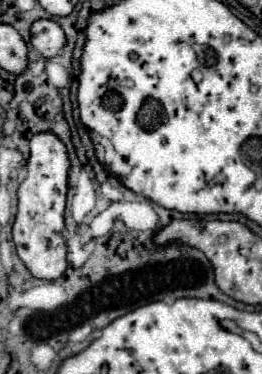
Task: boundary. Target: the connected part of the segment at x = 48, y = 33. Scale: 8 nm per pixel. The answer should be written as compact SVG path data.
M37 20L31 26L31 44L43 58L57 56L65 42L65 32L53 20Z

